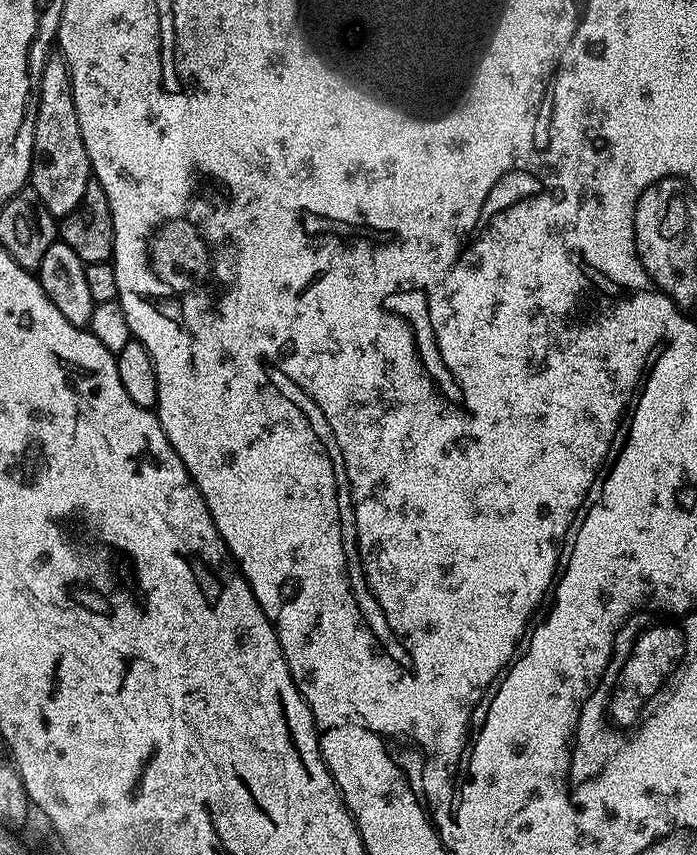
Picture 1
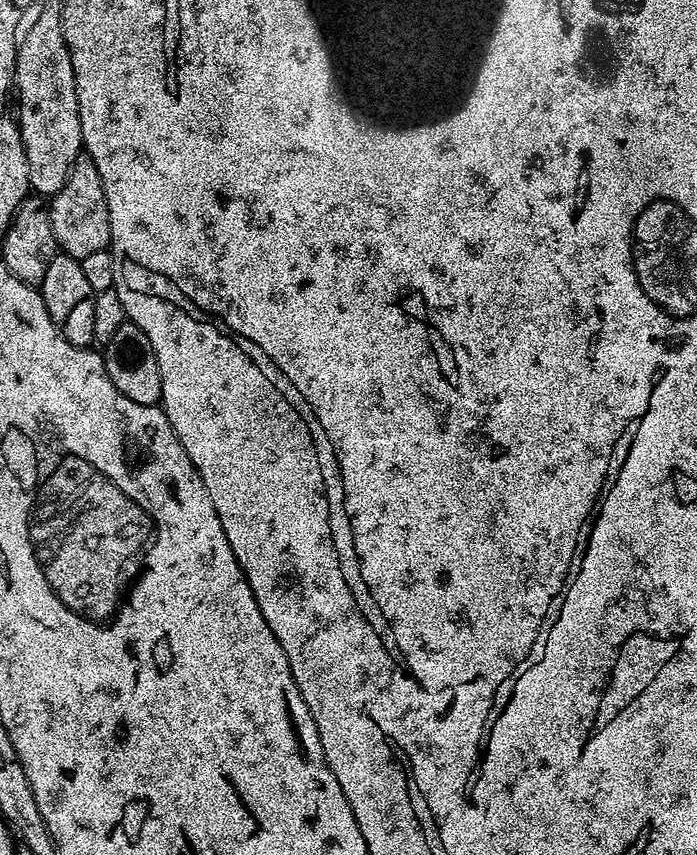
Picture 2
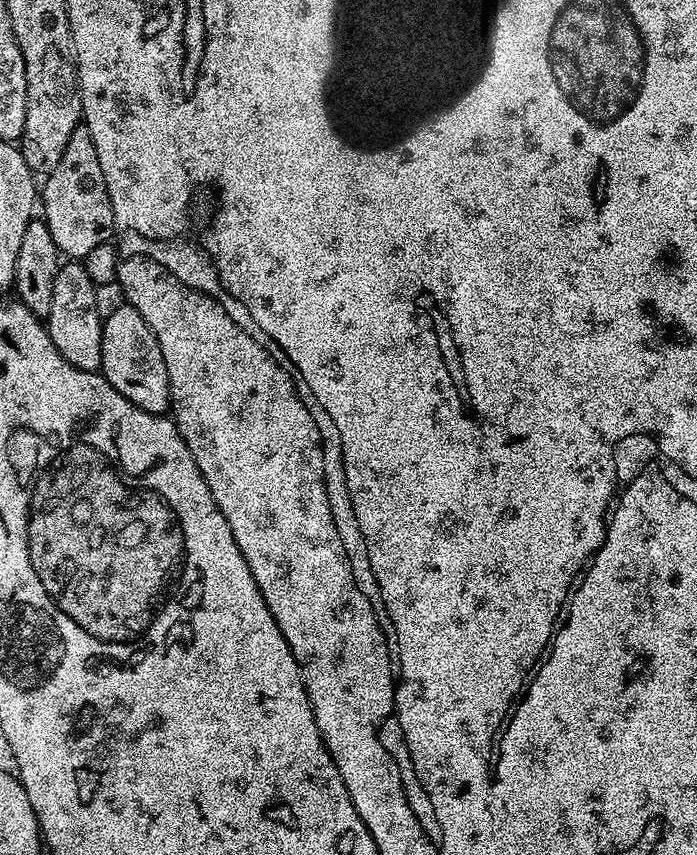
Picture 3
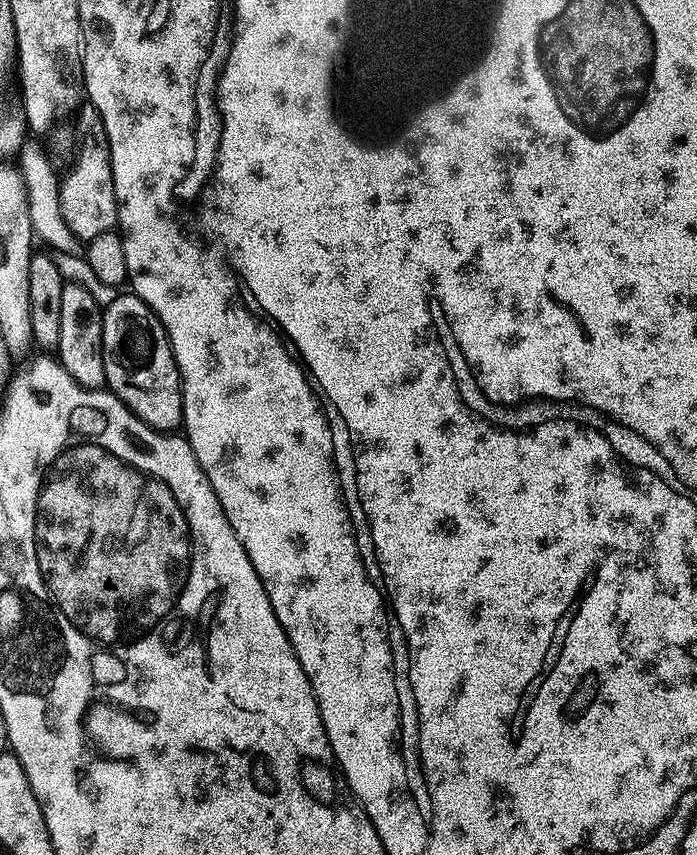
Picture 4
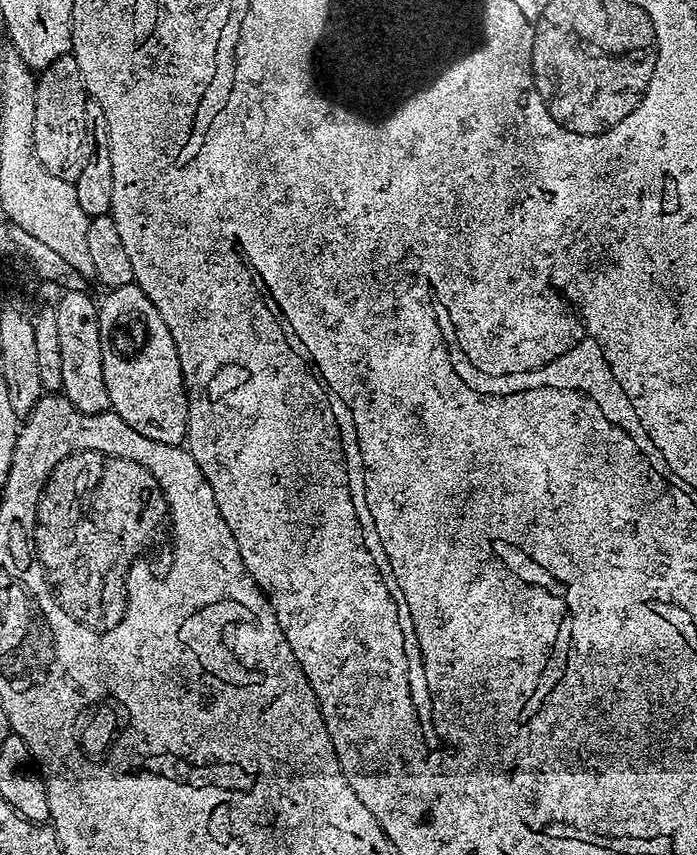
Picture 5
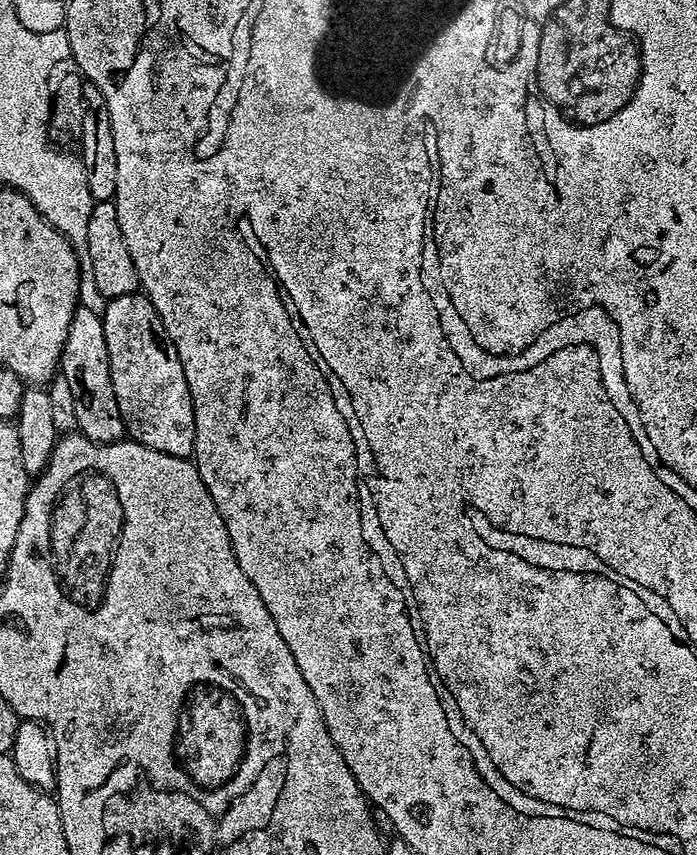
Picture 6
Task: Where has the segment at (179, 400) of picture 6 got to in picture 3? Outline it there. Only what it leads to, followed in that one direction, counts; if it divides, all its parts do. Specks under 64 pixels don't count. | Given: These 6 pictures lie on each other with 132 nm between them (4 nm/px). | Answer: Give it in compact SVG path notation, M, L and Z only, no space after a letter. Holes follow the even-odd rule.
M125 302L114 310L114 314L103 317L102 362L100 372L134 406L146 410L155 416L163 416L172 403L170 378L166 374L166 358L162 358L162 346L154 338L154 330L146 326L146 318L138 314L131 304Z

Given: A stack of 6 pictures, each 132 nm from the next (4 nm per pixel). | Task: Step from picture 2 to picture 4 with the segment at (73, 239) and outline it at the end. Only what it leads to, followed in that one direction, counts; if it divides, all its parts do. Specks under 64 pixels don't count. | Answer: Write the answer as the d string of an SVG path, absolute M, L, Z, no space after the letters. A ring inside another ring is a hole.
M98 114L84 116L80 124L84 127L84 137L79 137L78 150L80 154L76 158L76 166L69 172L68 177L60 180L60 209L66 218L67 225L70 226L76 239L87 242L98 238L98 234L111 232L117 227L116 219L116 195L114 194L114 174L112 173L112 163L110 162L110 146L106 138L106 130L102 118Z

